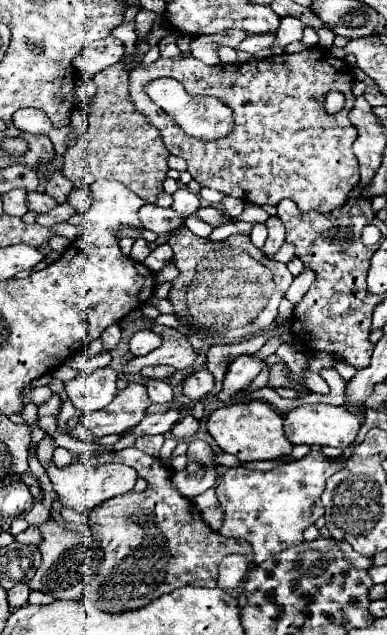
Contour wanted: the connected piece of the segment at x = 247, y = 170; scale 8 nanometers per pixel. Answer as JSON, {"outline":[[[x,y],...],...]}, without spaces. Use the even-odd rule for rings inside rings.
{"outline":[[[312,47],[310,51],[302,53],[282,53],[272,55],[268,59],[250,59],[246,63],[236,65],[206,65],[194,57],[176,57],[176,59],[158,59],[152,65],[146,67],[134,67],[130,71],[130,99],[134,107],[148,119],[150,125],[158,127],[160,137],[170,151],[170,155],[182,157],[188,165],[188,171],[194,181],[200,183],[200,187],[216,189],[224,195],[242,199],[244,203],[254,205],[278,205],[282,199],[292,199],[300,211],[318,211],[318,213],[330,213],[334,209],[340,209],[348,197],[350,191],[358,187],[360,173],[358,173],[358,159],[352,153],[352,143],[356,141],[356,129],[352,125],[342,125],[340,121],[348,121],[348,111],[354,103],[352,89],[352,71],[344,71],[346,63],[330,51],[322,47]],[[156,77],[174,77],[178,79],[184,89],[192,95],[214,95],[222,99],[226,105],[234,109],[236,125],[230,135],[218,139],[218,141],[200,141],[190,139],[186,133],[180,131],[172,119],[150,101],[150,97],[144,93],[144,85]],[[328,91],[340,91],[346,97],[346,105],[340,113],[326,113],[324,111],[324,97]]]}

